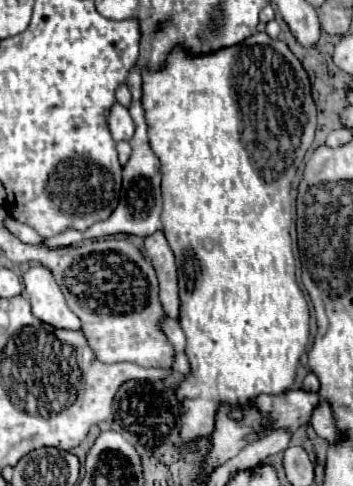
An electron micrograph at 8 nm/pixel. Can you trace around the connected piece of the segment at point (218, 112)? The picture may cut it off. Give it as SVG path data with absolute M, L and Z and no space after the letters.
M255 33L253 37L245 39L241 45L235 45L233 49L221 49L213 55L203 57L191 57L183 49L173 49L167 65L157 73L143 71L143 107L147 111L147 123L149 123L149 141L153 147L153 153L161 161L161 173L163 173L163 233L169 241L169 247L173 249L175 261L177 261L177 275L179 275L179 301L181 301L181 313L179 313L179 325L187 337L187 361L189 361L189 375L181 379L175 395L179 395L181 401L181 437L187 445L195 445L201 439L211 439L215 431L215 419L223 405L229 405L229 417L235 421L241 421L245 417L247 407L255 407L255 399L259 395L279 395L289 391L289 387L295 381L295 371L299 365L301 355L307 349L309 341L309 307L307 301L295 283L295 259L291 251L291 181L297 173L299 163L303 161L307 149L313 143L315 137L315 103L311 99L311 85L309 77L303 69L303 65L297 61L297 57L289 51L289 47L283 41L271 39L267 33Z

